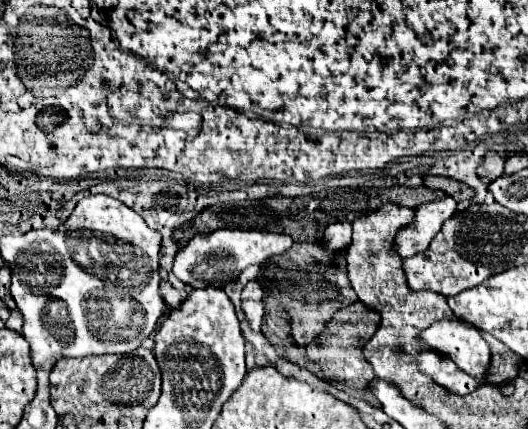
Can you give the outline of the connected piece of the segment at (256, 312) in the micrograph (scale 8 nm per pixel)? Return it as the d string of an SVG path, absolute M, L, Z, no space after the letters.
M245 300L245 302L241 304L241 308L243 308L243 314L245 314L251 330L253 330L253 332L259 332L259 330L261 330L261 322L263 322L263 314L265 314L263 302Z

